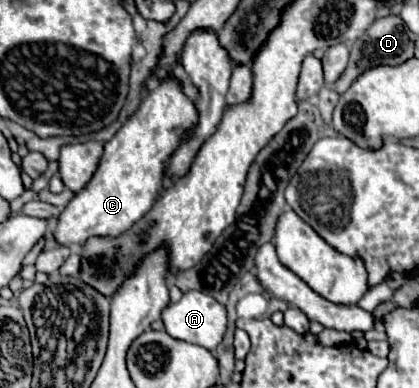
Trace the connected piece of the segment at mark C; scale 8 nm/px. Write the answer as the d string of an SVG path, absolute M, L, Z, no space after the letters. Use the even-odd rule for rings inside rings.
M175 78L159 82L155 90L143 98L139 110L117 130L111 142L105 144L103 156L91 180L71 198L57 218L53 238L59 246L83 246L93 236L121 236L141 216L145 216L157 200L161 178L169 154L177 148L177 134L193 126L193 102L181 92Z

